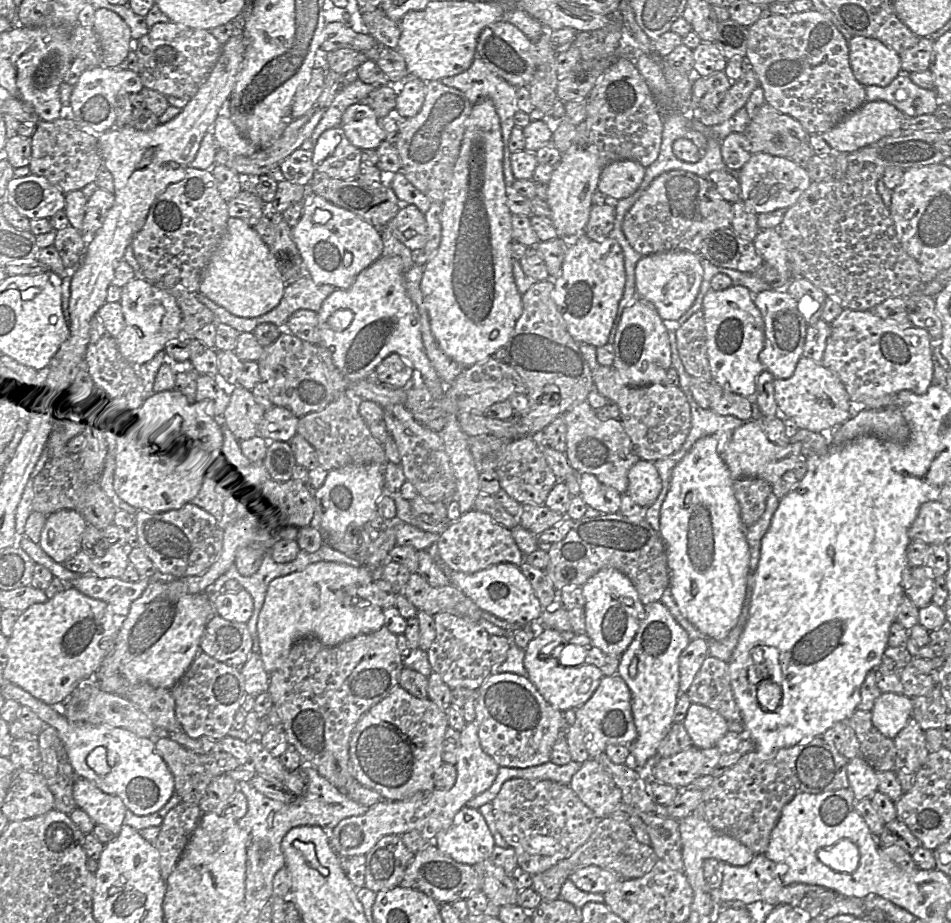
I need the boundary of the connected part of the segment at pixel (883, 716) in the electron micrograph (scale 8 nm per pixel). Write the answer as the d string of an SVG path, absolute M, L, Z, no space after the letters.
M881 693L872 712L872 724L886 737L894 739L912 718L912 700L903 693Z

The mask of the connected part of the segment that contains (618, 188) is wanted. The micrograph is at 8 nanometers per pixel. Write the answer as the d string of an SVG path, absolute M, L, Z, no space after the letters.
M636 161L611 162L602 169L598 190L616 200L627 198L640 187L645 171L646 168Z

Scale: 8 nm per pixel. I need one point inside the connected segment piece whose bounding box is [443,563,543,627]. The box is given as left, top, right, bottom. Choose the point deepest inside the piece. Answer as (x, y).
(502, 590)

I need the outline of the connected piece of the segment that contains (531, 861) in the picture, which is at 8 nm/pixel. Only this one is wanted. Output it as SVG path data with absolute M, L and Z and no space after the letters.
M509 779L491 803L496 829L515 850L518 867L531 875L544 872L573 854L589 839L601 820L576 796L569 785L552 780Z

